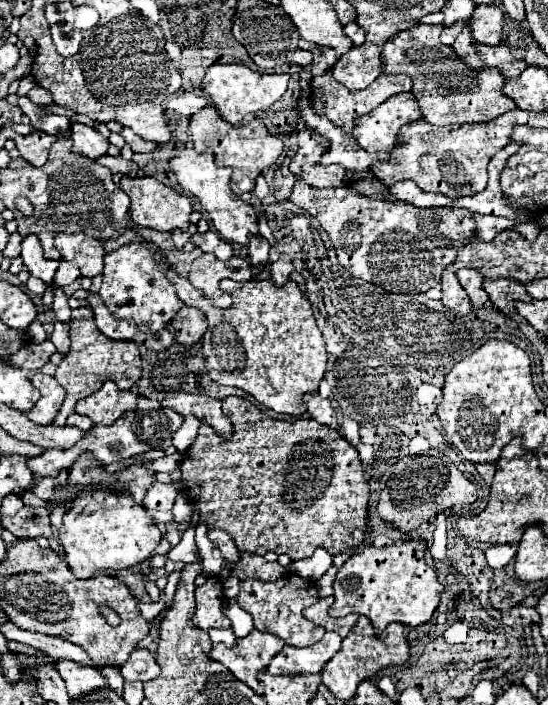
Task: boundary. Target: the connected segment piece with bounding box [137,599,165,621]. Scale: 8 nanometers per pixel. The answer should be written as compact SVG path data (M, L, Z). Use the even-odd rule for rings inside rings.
M161 599L161 601L159 601L159 607L157 607L155 603L141 603L141 601L137 601L137 607L139 607L141 615L143 615L147 621L151 621L153 617L157 617L157 613L161 613L161 611L165 609L165 603L163 603L163 599Z

